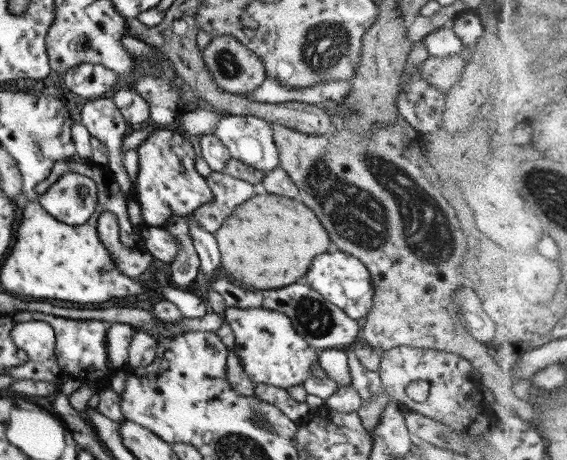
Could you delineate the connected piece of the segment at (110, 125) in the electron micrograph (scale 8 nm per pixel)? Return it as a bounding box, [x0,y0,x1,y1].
[80,96,130,194]

